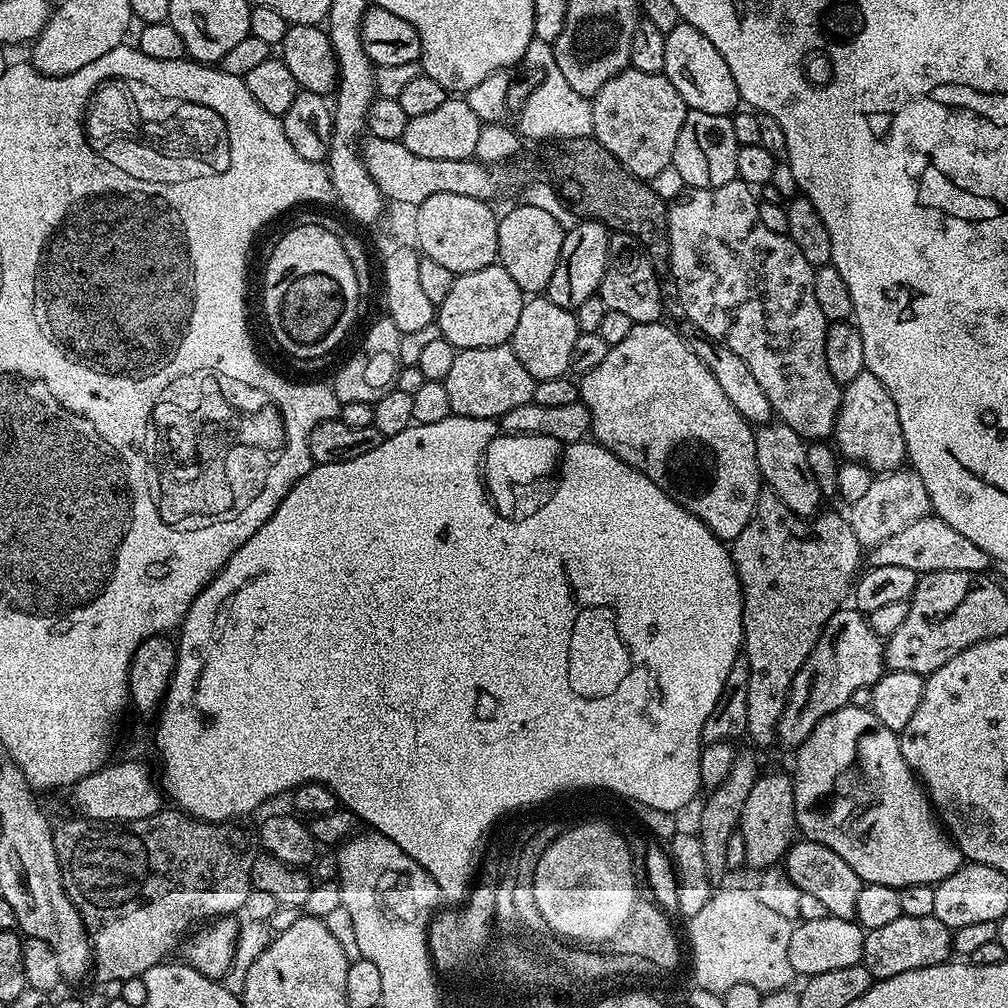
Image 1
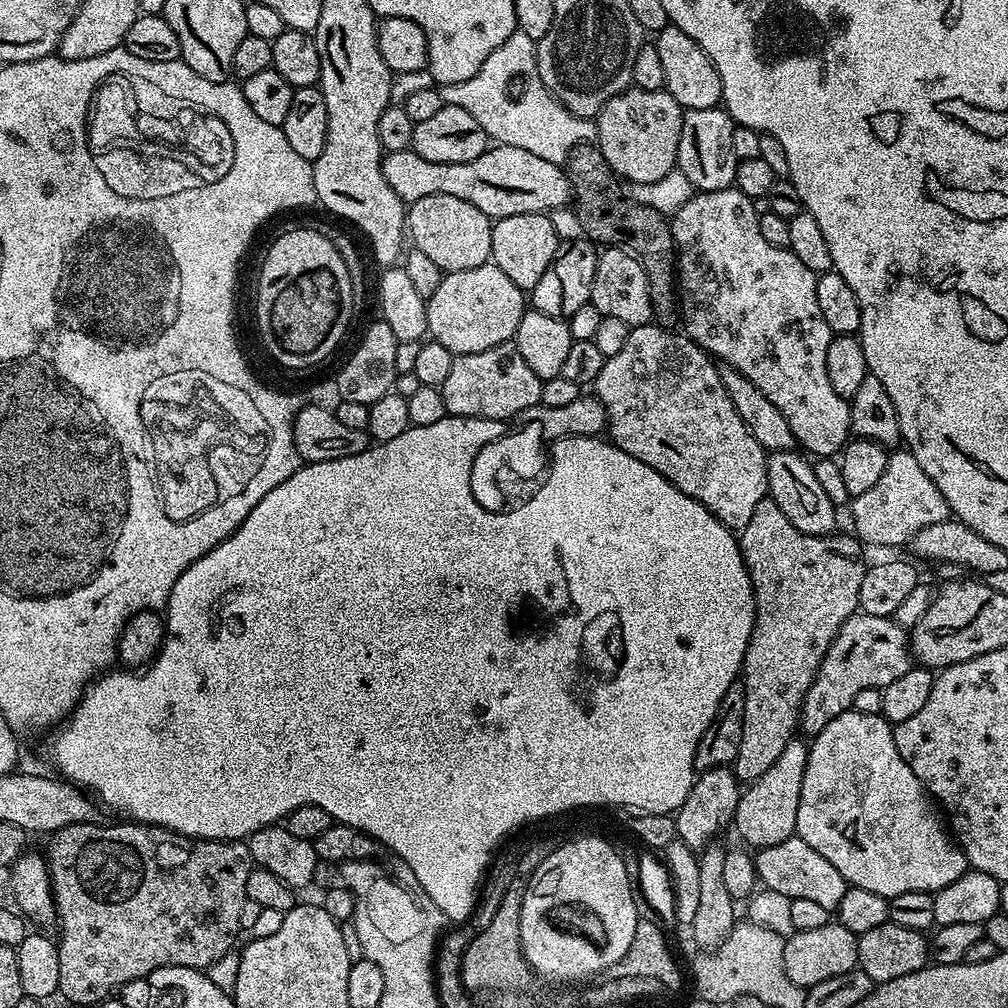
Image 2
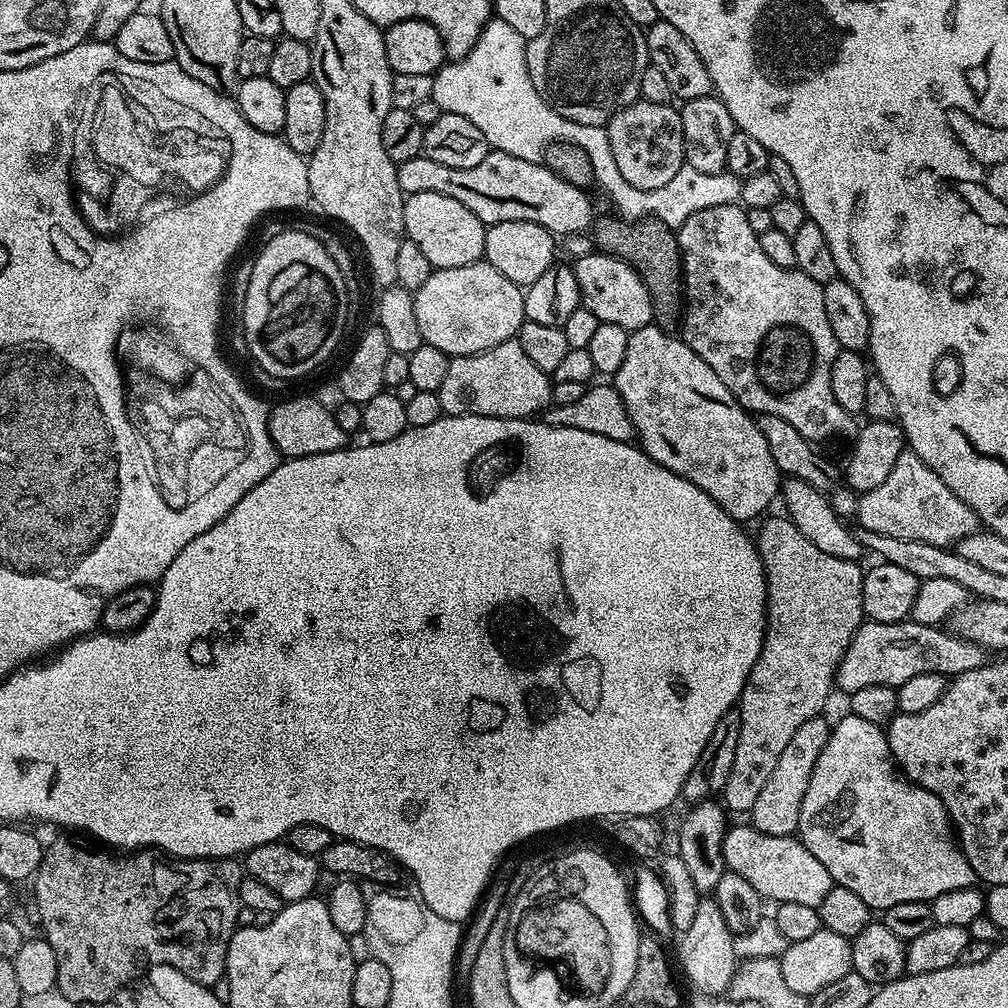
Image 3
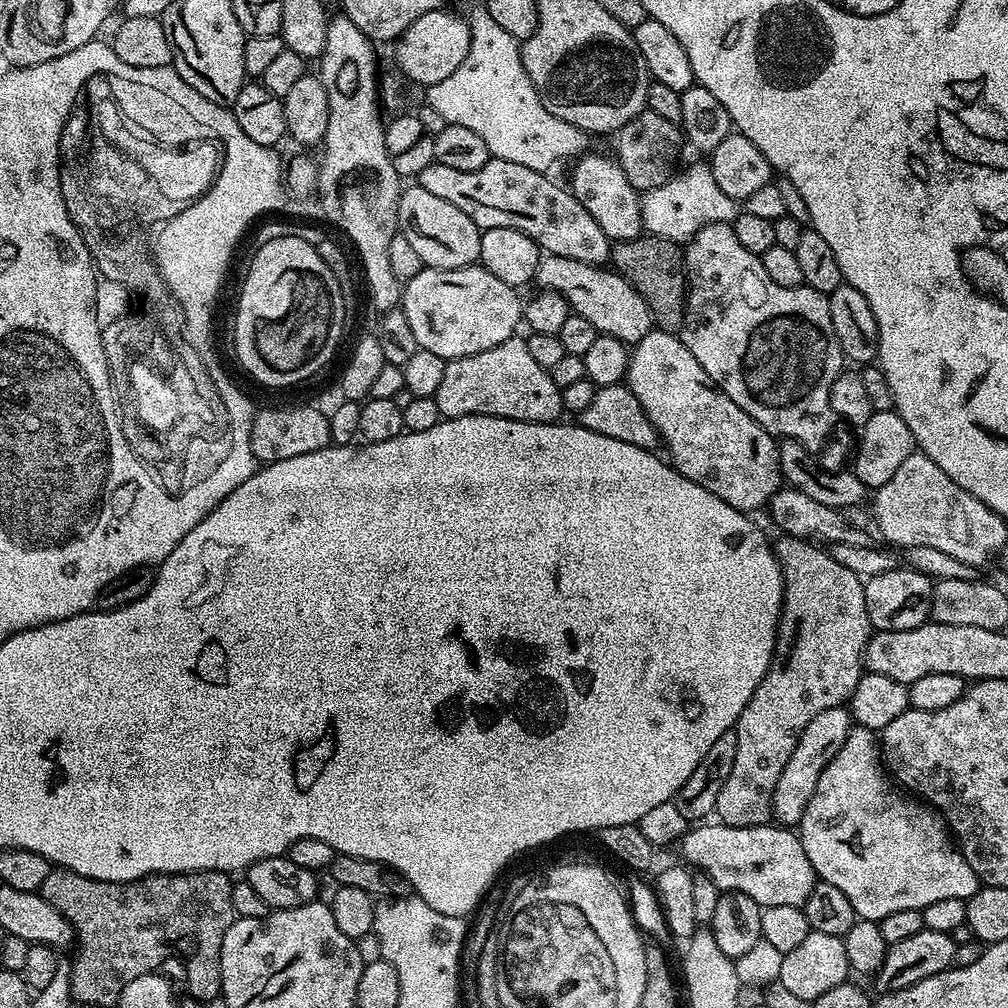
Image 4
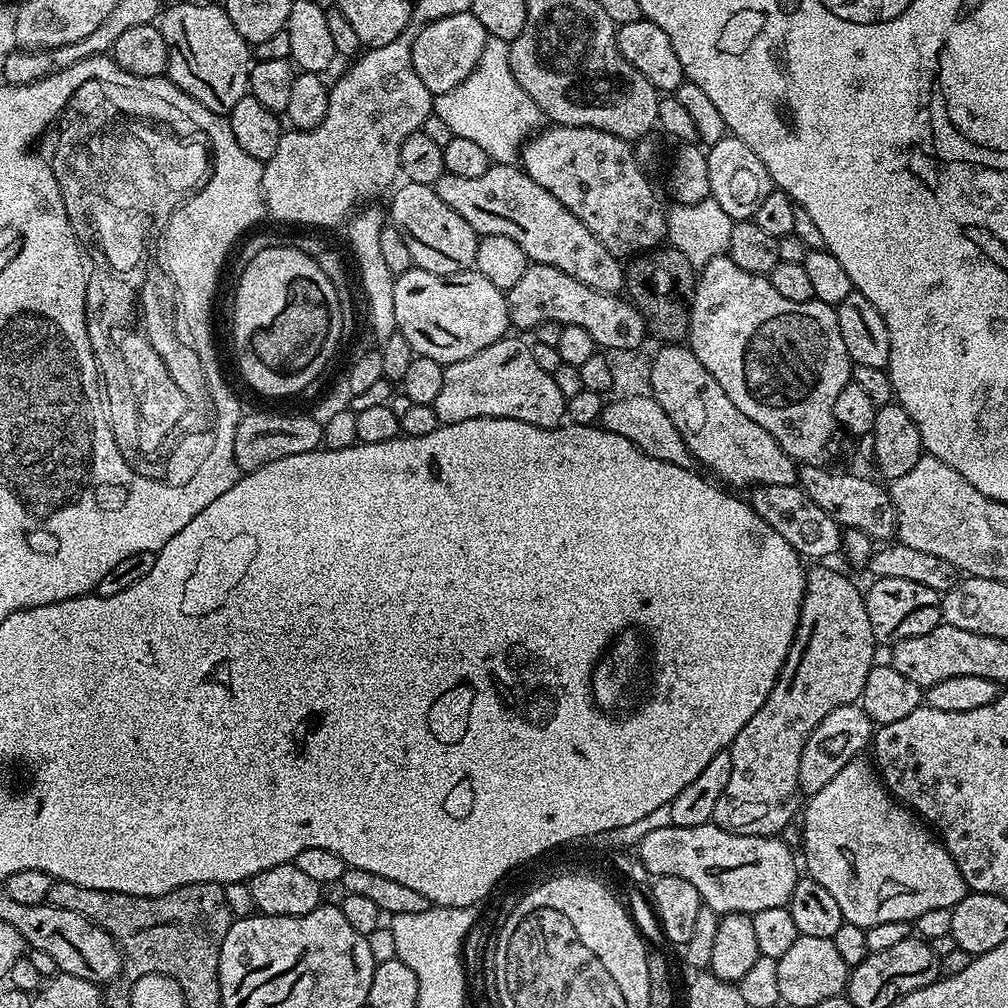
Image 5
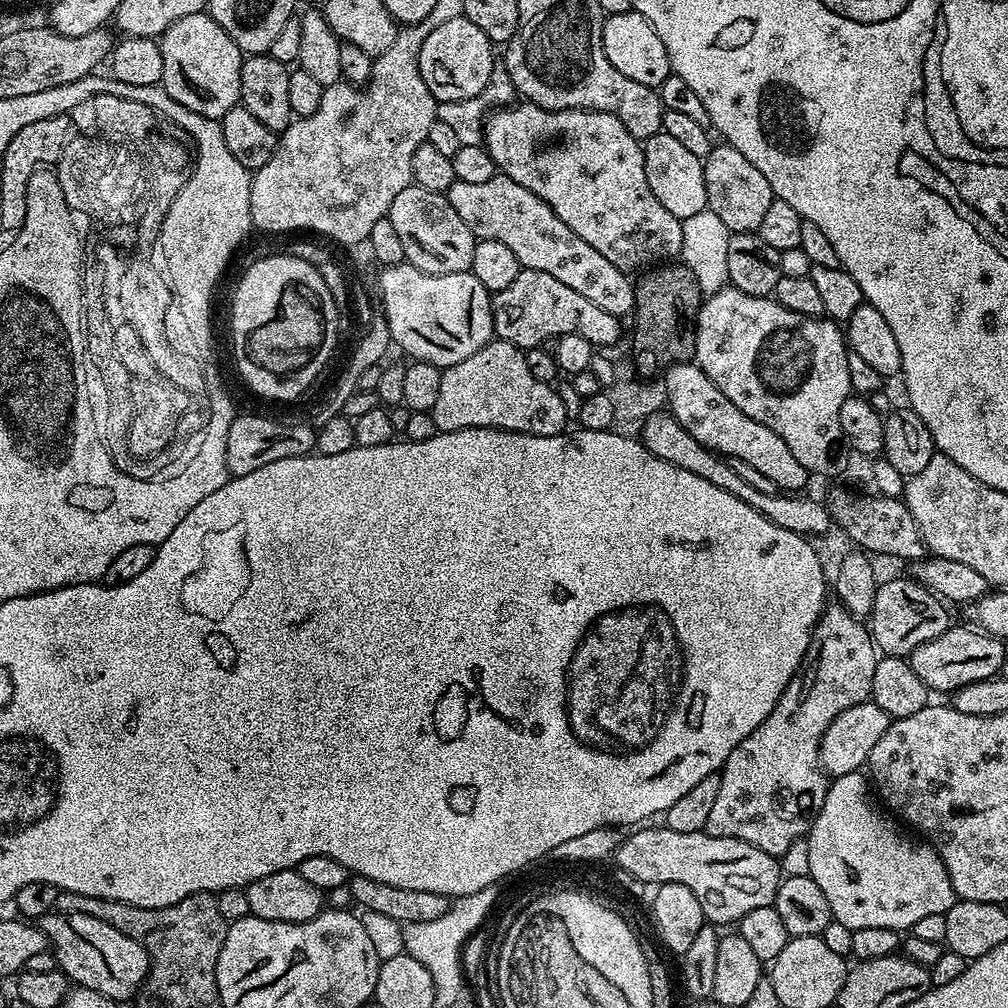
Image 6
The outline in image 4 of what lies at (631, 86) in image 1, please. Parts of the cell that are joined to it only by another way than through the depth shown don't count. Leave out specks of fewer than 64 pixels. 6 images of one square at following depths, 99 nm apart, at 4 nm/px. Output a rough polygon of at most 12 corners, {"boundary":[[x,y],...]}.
{"boundary":[[643,111],[615,133],[615,159],[643,194],[671,180],[686,137]]}

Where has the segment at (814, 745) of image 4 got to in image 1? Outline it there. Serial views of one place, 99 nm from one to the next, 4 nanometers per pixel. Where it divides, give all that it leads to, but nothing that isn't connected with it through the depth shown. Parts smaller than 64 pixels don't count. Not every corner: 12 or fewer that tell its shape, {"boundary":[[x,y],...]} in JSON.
{"boundary":[[761,775],[739,832],[745,865],[779,865],[794,843],[793,777]]}

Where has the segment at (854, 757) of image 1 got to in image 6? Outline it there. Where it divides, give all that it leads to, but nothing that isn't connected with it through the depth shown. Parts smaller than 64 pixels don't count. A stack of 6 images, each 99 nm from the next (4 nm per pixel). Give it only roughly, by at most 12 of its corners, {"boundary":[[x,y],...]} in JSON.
{"boundary":[[863,771],[829,783],[806,872],[832,919],[910,930],[958,897]]}

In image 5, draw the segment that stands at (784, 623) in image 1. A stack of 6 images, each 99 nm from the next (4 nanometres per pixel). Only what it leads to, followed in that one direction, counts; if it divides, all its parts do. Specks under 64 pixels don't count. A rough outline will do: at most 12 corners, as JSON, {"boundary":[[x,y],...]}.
{"boundary":[[809,567],[774,690],[712,815],[779,837],[802,746],[877,663],[862,588]]}

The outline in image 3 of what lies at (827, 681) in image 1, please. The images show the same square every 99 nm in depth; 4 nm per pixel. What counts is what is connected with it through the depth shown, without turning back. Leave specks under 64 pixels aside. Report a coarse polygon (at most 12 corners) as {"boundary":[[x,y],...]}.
{"boundary":[[911,618],[860,625],[835,687],[898,689],[986,662],[985,649]]}

